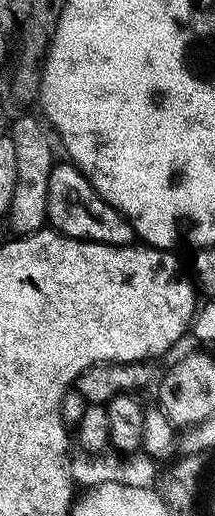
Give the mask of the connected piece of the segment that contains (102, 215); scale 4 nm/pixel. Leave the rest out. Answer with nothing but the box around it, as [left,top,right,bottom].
[47,165,137,247]

